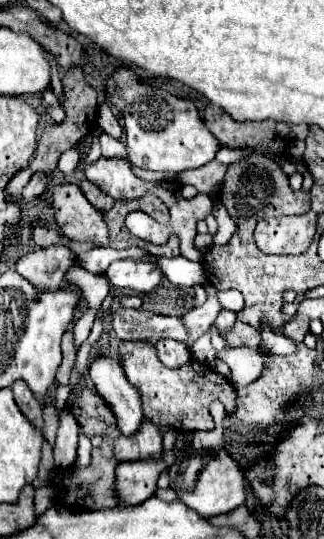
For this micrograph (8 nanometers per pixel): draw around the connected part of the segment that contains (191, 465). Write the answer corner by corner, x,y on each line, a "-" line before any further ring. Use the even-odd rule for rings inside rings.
214,428
212,432
194,434
190,446
178,456
178,460
168,468
170,472
170,488
176,492
178,500
182,500
188,508
196,510
200,516
216,516
226,514
246,500
246,478
238,460
230,454
224,432

